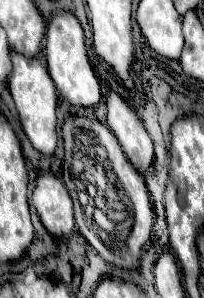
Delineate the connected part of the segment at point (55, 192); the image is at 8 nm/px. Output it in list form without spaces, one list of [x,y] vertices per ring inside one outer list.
[[[42,172],[36,180],[36,190],[32,194],[32,202],[36,206],[36,212],[44,224],[44,228],[56,236],[64,238],[74,232],[74,210],[72,210],[72,198],[54,174]]]

